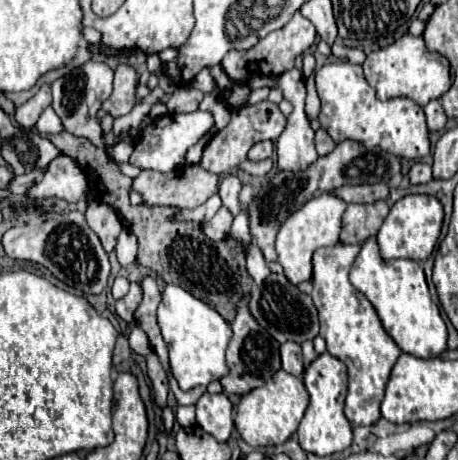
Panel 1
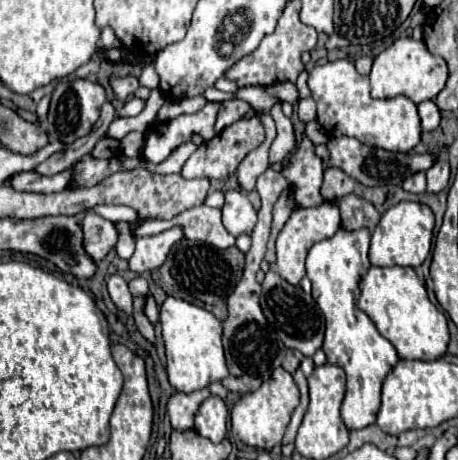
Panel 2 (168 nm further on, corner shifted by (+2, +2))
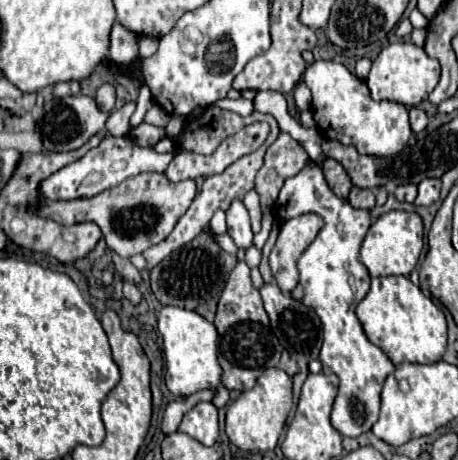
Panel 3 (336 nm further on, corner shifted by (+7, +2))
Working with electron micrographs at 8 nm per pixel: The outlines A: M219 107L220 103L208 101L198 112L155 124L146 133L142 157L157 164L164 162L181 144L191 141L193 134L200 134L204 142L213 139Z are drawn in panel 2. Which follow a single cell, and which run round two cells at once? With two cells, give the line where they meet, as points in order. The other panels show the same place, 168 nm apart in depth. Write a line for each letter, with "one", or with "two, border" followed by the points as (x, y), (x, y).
A: one

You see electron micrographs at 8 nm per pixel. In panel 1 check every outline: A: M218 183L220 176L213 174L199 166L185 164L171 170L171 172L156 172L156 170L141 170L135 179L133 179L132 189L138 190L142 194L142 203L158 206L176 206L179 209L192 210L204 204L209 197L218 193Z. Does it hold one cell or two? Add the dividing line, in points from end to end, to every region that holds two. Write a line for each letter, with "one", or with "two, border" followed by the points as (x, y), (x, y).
A: one

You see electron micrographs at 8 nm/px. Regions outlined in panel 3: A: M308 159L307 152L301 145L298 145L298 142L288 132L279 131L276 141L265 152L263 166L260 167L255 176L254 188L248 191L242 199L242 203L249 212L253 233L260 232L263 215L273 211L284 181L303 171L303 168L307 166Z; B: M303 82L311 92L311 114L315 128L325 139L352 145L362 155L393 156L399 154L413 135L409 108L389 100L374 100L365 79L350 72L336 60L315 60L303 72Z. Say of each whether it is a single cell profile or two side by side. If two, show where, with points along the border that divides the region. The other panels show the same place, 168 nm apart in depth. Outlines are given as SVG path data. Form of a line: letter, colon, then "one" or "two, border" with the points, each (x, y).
A: two, border (252, 189), (258, 195), (260, 211), (263, 214)
B: one

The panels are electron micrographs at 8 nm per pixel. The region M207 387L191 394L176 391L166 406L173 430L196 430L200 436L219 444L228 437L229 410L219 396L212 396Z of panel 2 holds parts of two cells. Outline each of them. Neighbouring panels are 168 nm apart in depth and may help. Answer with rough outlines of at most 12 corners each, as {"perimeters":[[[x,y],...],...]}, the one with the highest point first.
{"perimeters":[[[176,391],[166,406],[173,430],[194,429],[194,416],[211,392]],[[210,396],[195,413],[194,430],[213,444],[228,437],[225,400]]]}

